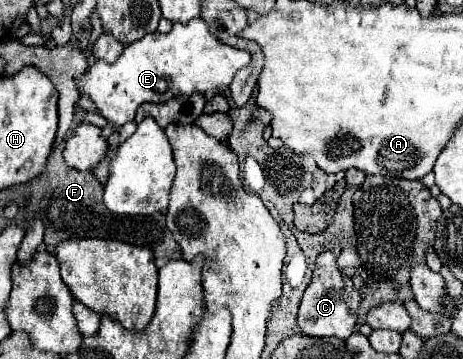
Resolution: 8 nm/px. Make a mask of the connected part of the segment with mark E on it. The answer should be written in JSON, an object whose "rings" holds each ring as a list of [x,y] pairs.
{"rings":[[[193,19],[189,23],[175,23],[169,33],[153,33],[145,35],[145,39],[139,39],[125,47],[125,51],[119,55],[115,63],[105,63],[97,59],[83,75],[75,79],[77,91],[85,97],[89,97],[95,103],[95,111],[107,119],[107,123],[119,131],[127,121],[133,121],[135,111],[139,105],[147,103],[165,103],[173,97],[181,95],[193,95],[193,93],[207,93],[209,89],[221,89],[225,91],[233,79],[233,75],[243,69],[251,61],[251,53],[239,51],[235,47],[223,45],[207,27],[203,19]]]}

